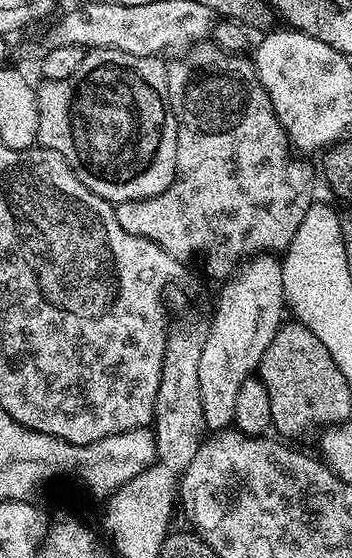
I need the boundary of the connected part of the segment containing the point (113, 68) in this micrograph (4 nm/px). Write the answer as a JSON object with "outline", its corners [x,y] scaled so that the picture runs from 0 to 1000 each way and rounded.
{"outline":[[[250,88],[202,142],[125,145],[119,152],[105,161],[108,260],[162,272],[253,344],[335,366],[432,355],[491,330],[503,301],[503,220],[474,177],[474,111],[460,102]]]}

